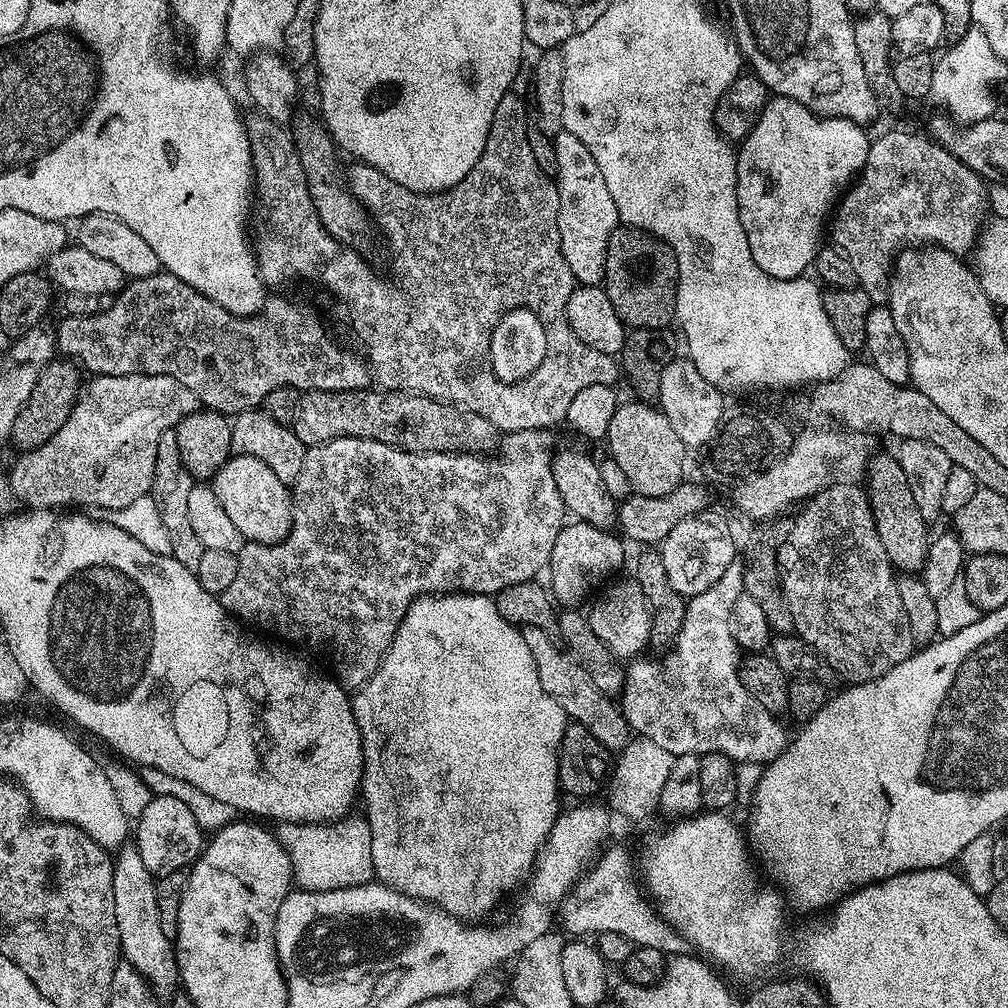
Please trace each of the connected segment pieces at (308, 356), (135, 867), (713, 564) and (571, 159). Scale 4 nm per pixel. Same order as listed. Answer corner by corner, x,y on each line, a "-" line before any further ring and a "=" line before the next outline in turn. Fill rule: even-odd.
163,270
125,283
115,293
110,310
89,316
65,315
63,319
54,328
56,350
73,365
81,364
93,377
169,376
182,382
205,409
214,412
235,414
260,408
266,394
278,386
318,392
358,392
367,389
374,380
365,357
351,356
342,345
335,344
323,322
310,309
284,296
269,295
263,308
253,316
236,316
194,290
194,286
182,282
182,278
=
132,842
125,843
115,853
112,873
114,914
118,918
123,959
145,976
157,997
171,997
180,984
180,971
176,965
174,941
166,938
166,933
162,931
162,918
158,918
157,877
153,876
150,870
146,870
146,862
142,862
142,854
=
715,510
700,512
697,516
678,522
678,526
674,526
674,530
670,530
664,539
662,551
666,575
670,577
674,590
681,594
710,590
710,586
714,586
714,582
718,582
718,578
726,574
726,570
737,559
732,528
=
565,131
560,132
554,137
554,144
557,168
554,179
560,203
558,234
562,242
562,254
577,285
599,285
604,279
610,234
620,224
618,206
614,206
614,197
606,186
606,178
602,178
602,170
598,170
598,162
594,162
594,154
590,154
590,150
582,146
577,136

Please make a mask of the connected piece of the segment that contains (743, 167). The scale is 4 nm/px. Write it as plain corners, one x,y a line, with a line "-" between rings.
776,96
769,99
768,105
762,110
758,122
744,137
736,152
736,193
738,194
738,214
742,218
742,230
746,230
746,242
750,242
750,254
754,262
766,274
770,274
775,280
799,280
805,275
804,272
813,267
816,262
816,255
820,253
822,241
826,236
826,221
830,213
835,209
838,201
843,197
846,189
855,181
864,168
868,157
868,146
870,136
867,136
861,125
846,118
834,118
833,116
819,116
811,112
806,106
794,102
785,96

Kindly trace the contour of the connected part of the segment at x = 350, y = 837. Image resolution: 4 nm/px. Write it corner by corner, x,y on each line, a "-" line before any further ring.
349,814
331,824
280,824
280,845
292,863
295,883
305,892
329,892
350,886
371,884
374,858
371,857
370,826
363,815

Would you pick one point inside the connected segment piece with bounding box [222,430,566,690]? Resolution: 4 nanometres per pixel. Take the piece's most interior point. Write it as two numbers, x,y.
374,528

